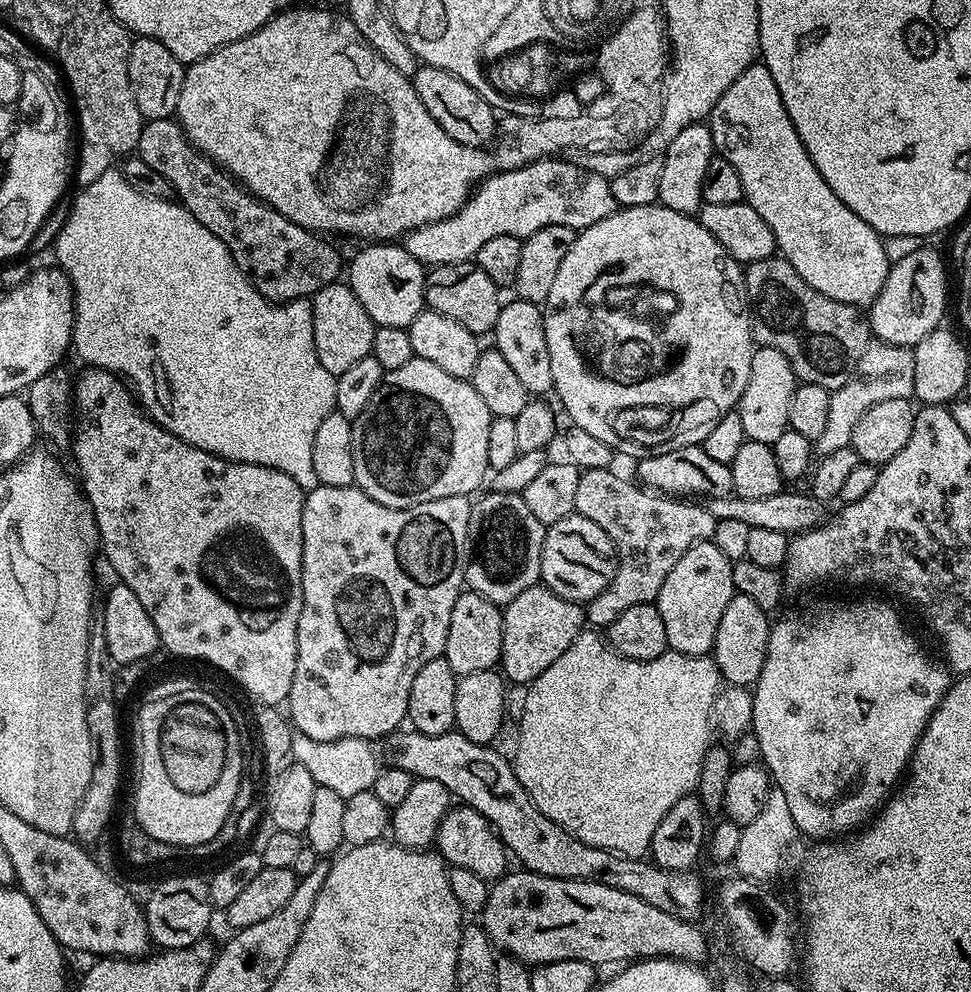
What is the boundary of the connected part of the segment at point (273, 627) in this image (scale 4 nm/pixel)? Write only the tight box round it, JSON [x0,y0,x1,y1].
[70,368,305,706]

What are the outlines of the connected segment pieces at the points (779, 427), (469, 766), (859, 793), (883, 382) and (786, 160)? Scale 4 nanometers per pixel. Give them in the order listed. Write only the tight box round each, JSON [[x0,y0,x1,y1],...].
[[738,347,797,445],[382,730,704,921],[750,600,950,842],[814,342,914,457],[708,63,890,306]]

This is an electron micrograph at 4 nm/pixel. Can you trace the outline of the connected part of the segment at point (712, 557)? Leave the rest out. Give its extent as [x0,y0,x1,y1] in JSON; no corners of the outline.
[656,542,734,656]

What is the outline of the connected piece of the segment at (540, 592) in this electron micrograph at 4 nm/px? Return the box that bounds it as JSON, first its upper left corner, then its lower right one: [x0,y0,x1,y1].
[499,582,586,686]

